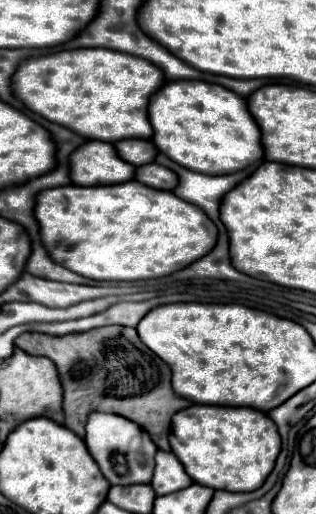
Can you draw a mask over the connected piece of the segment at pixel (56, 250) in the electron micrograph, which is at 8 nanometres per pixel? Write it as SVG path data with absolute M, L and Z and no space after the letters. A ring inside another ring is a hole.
M137 180L117 186L69 184L63 188L43 190L37 196L37 220L41 226L41 240L45 242L49 256L57 264L93 280L137 282L169 276L207 256L217 244L217 226L199 206L177 198L173 192L143 186Z

